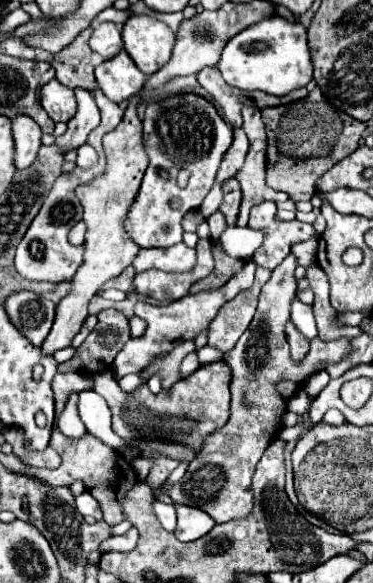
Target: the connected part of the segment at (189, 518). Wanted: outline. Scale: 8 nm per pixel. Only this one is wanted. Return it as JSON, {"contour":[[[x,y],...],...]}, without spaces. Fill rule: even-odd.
{"contour":[[[177,506],[177,528],[175,528],[177,540],[193,542],[205,536],[207,532],[211,532],[213,526],[215,526],[215,520],[203,510],[191,508],[191,506]]]}

